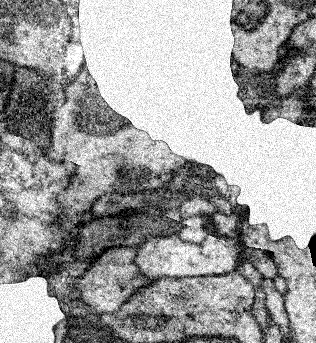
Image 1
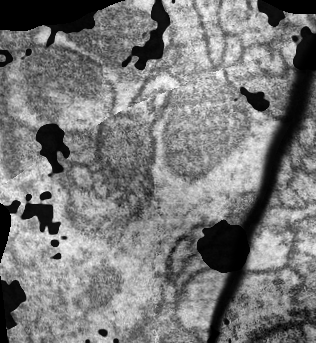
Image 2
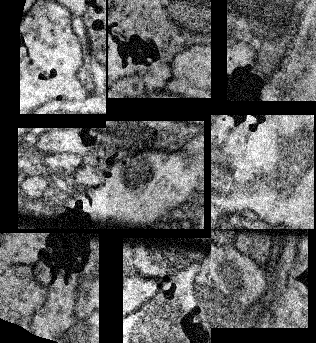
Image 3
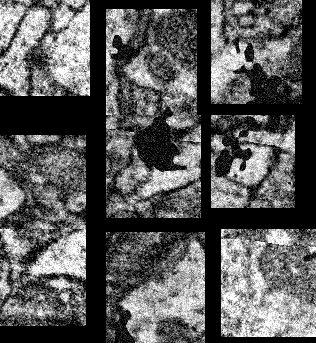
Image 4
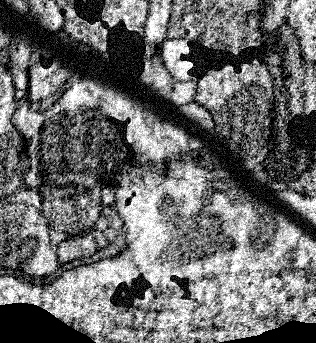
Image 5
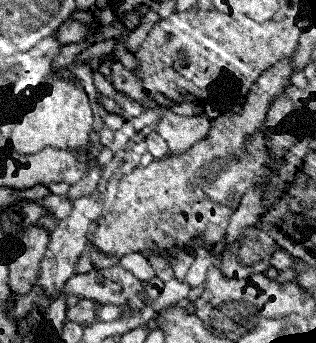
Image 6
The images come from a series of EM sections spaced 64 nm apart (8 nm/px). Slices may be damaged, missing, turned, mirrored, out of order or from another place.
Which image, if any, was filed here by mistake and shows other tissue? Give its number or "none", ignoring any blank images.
6

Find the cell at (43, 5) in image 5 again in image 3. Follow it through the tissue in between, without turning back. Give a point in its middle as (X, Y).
(33, 187)

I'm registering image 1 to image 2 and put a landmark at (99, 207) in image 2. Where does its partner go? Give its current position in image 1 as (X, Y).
(27, 166)

